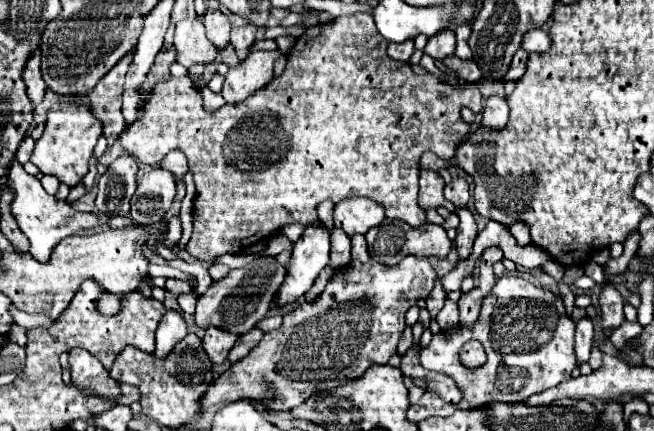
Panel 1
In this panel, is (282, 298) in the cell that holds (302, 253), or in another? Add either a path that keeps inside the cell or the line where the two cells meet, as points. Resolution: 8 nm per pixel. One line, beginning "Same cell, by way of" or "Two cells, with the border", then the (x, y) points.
Same cell, by way of (292, 288)

